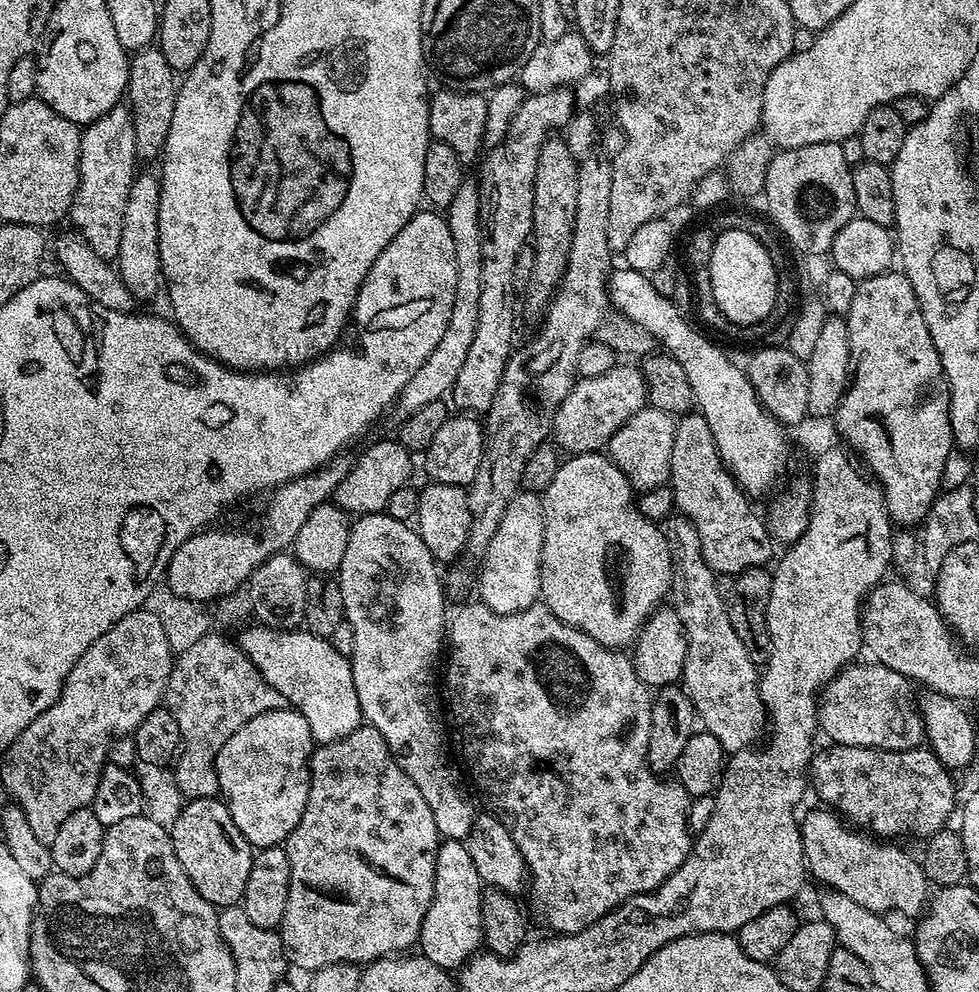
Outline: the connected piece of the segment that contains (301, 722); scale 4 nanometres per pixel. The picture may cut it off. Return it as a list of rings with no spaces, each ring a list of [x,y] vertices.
[[[291,707],[275,708],[272,712],[258,714],[258,718],[250,718],[246,726],[234,730],[230,742],[226,742],[222,750],[218,750],[216,773],[220,783],[219,795],[234,818],[234,826],[242,830],[253,849],[283,845],[294,826],[298,826],[302,810],[306,810],[306,798],[310,790],[308,774],[313,751],[314,741],[310,726],[306,718],[302,718],[302,714]]]

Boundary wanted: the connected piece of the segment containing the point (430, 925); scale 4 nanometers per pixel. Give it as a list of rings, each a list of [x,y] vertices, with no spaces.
[[[444,840],[436,855],[432,901],[420,927],[418,948],[425,958],[449,970],[459,969],[472,959],[484,938],[481,895],[482,881],[466,844],[459,840]]]

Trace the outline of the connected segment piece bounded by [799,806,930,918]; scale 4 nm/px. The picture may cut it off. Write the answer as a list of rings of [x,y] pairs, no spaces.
[[[816,806],[813,812],[803,813],[799,821],[804,840],[804,863],[807,871],[822,884],[852,898],[866,910],[879,914],[901,912],[904,916],[919,917],[930,899],[930,885],[924,876],[919,859],[895,848],[895,843],[881,842],[855,827],[849,826],[835,811]]]

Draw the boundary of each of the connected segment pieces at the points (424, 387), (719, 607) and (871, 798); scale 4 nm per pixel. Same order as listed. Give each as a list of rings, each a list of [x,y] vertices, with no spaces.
[[[465,178],[458,186],[458,194],[448,203],[446,219],[450,226],[450,238],[454,238],[454,262],[456,263],[456,289],[454,306],[438,346],[430,352],[430,358],[418,366],[414,378],[400,391],[394,405],[397,417],[403,418],[430,406],[430,402],[444,400],[449,395],[466,362],[466,353],[474,342],[474,330],[478,330],[478,298],[482,298],[482,205],[480,203],[480,185],[475,179]]]
[[[679,514],[668,516],[663,521],[662,531],[672,563],[670,607],[682,618],[688,639],[683,687],[692,700],[703,731],[714,734],[714,738],[722,742],[725,753],[751,749],[757,743],[755,740],[766,732],[758,666],[750,659],[746,646],[742,646],[742,638],[738,638],[734,630],[729,605],[718,594],[717,573],[702,558],[698,532]]]
[[[841,744],[829,749],[829,752],[817,751],[813,755],[810,765],[811,787],[816,787],[821,805],[835,810],[849,825],[867,830],[873,837],[896,838],[892,836],[908,836],[913,832],[916,836],[927,838],[944,829],[952,811],[953,816],[957,811],[956,788],[952,785],[953,773],[944,767],[942,761],[927,746],[911,748],[905,752],[879,752],[876,748]]]

